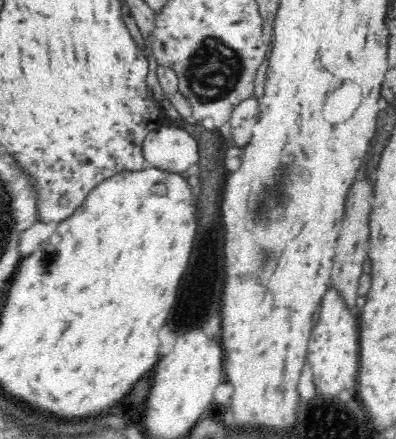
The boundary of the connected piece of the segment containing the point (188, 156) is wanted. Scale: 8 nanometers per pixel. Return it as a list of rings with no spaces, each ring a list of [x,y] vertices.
[[[180,124],[151,130],[143,140],[141,151],[147,166],[178,173],[194,173],[200,160],[198,140]]]

